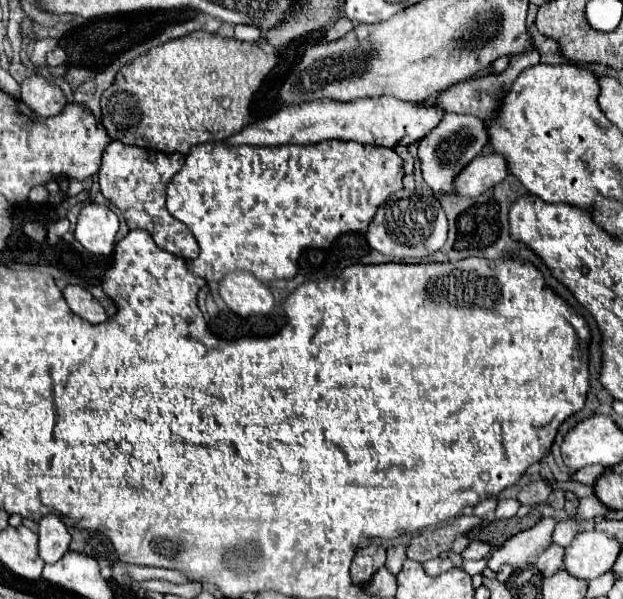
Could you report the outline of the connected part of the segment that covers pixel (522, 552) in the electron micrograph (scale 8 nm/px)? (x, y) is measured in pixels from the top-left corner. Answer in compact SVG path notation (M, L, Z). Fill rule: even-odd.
M543 517L531 529L513 535L509 541L505 541L503 547L499 547L493 553L487 567L497 571L503 563L513 565L515 569L525 569L533 565L539 559L539 555L551 545L551 533L555 525L557 521L553 517Z

